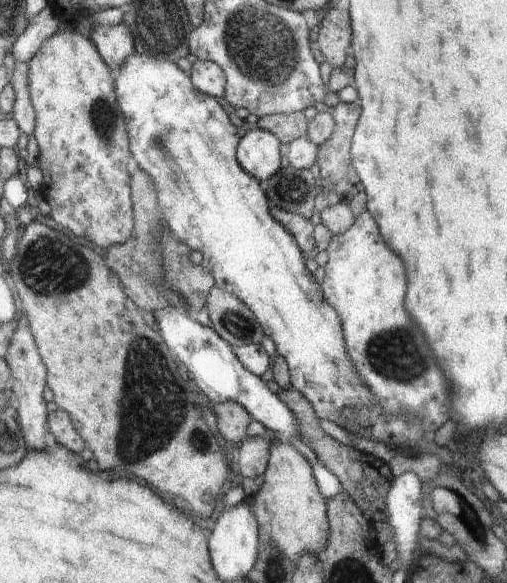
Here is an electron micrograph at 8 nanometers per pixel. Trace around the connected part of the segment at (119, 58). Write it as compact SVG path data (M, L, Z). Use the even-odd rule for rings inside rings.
M124 22L113 26L97 26L93 28L90 36L102 61L113 74L116 74L137 50L137 40L132 37Z

